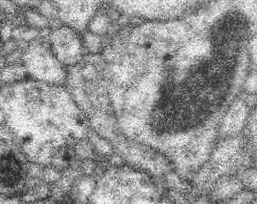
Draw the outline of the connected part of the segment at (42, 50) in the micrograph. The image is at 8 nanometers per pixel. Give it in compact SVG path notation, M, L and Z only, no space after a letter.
M47 37L27 43L21 61L27 77L35 80L61 86L67 78L68 67L55 58Z

